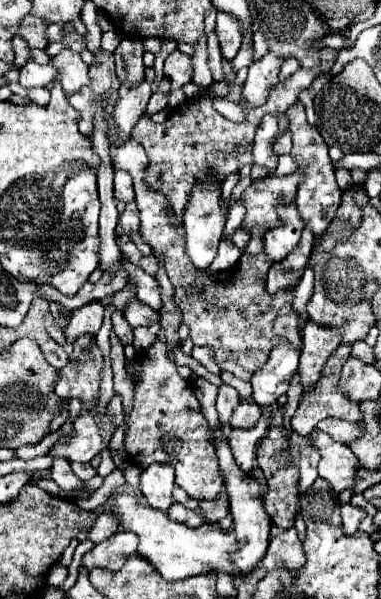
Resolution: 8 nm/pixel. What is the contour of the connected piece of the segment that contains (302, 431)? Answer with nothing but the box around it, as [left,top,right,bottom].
[291,345,361,435]

